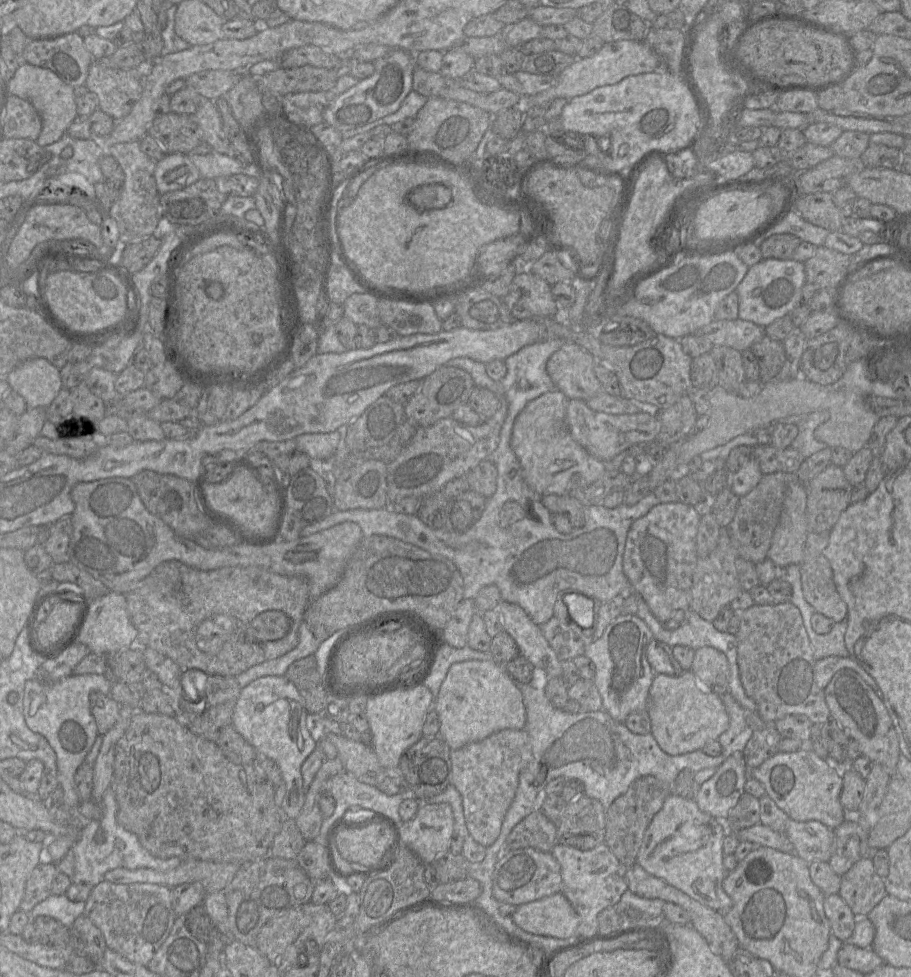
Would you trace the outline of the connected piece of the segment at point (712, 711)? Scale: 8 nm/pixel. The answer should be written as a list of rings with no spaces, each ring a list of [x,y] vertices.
[[[691,670],[677,677],[655,674],[649,690],[647,713],[651,734],[661,750],[671,756],[701,750],[730,726],[721,697],[703,688]]]

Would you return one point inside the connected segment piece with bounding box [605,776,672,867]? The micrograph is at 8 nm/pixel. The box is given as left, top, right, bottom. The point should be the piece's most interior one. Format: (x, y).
(627, 818)

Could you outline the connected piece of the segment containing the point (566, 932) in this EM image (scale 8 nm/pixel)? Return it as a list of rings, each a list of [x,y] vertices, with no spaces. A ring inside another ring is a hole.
[[[562,892],[519,905],[512,915],[525,932],[559,939],[573,939],[580,917]]]

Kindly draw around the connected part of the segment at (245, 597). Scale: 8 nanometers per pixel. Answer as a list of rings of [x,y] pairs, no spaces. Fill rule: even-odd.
[[[177,560],[156,566],[125,596],[130,620],[138,631],[137,645],[160,652],[182,669],[199,669],[208,675],[233,677],[294,649],[309,604],[309,589],[304,578],[277,574],[260,566],[202,571]]]

